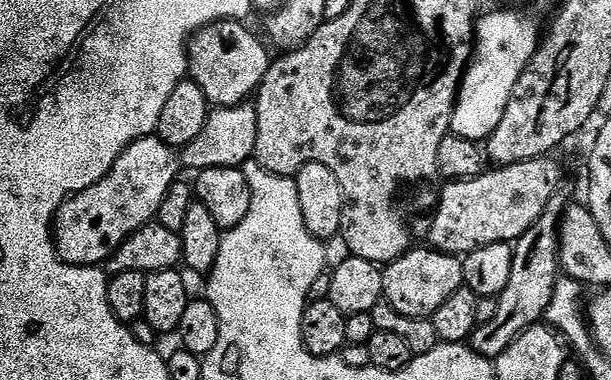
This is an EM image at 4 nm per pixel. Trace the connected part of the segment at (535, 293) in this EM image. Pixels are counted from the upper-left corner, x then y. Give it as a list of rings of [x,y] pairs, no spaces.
[[[564,194],[551,197],[543,217],[539,217],[539,221],[535,221],[535,225],[531,225],[531,229],[527,229],[527,233],[523,233],[523,237],[512,244],[511,278],[507,281],[507,289],[503,289],[503,293],[496,298],[495,317],[486,323],[478,323],[473,336],[467,340],[468,346],[483,358],[497,360],[499,353],[503,353],[503,349],[507,349],[515,337],[519,337],[529,327],[538,326],[544,320],[541,318],[550,314],[555,285],[561,271],[561,217],[566,206]]]

